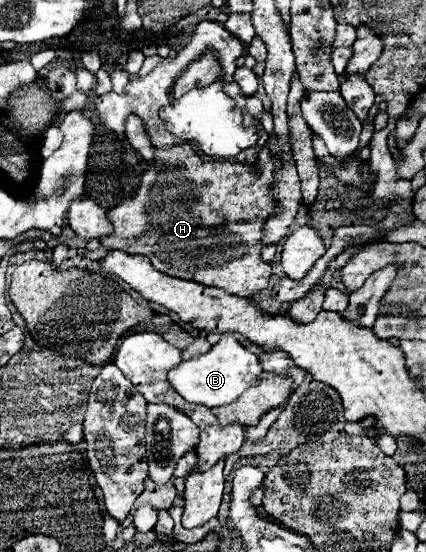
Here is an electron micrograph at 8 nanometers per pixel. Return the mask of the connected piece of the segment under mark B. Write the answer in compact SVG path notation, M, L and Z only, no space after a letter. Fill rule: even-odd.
M224 335L208 353L194 357L190 361L182 361L168 373L168 381L172 387L190 403L220 407L236 401L250 385L258 385L258 377L262 375L262 365L256 353L240 345L232 335Z

